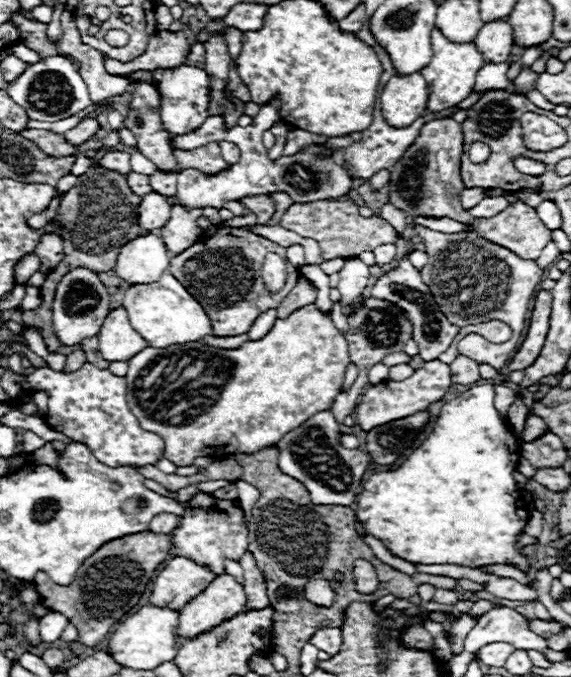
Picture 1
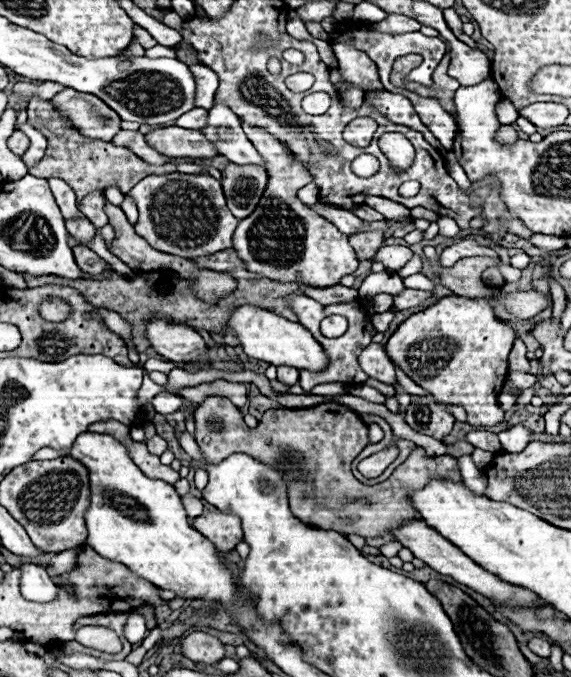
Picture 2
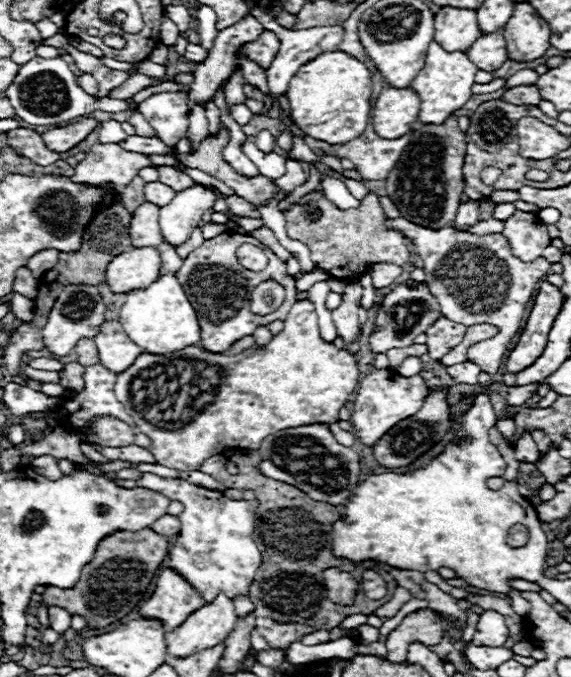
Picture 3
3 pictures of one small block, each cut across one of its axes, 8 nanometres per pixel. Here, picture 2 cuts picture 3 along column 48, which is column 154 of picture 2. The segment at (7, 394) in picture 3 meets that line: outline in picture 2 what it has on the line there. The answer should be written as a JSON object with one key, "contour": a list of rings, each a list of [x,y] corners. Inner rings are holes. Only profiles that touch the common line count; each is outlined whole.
{"contour":[[[160,392],[160,394],[156,394],[154,398],[152,398],[152,406],[154,406],[154,410],[158,412],[158,414],[172,414],[172,412],[176,412],[176,410],[180,410],[180,406],[182,406],[182,398],[180,396],[176,396],[176,394],[170,394],[170,392]]]}

